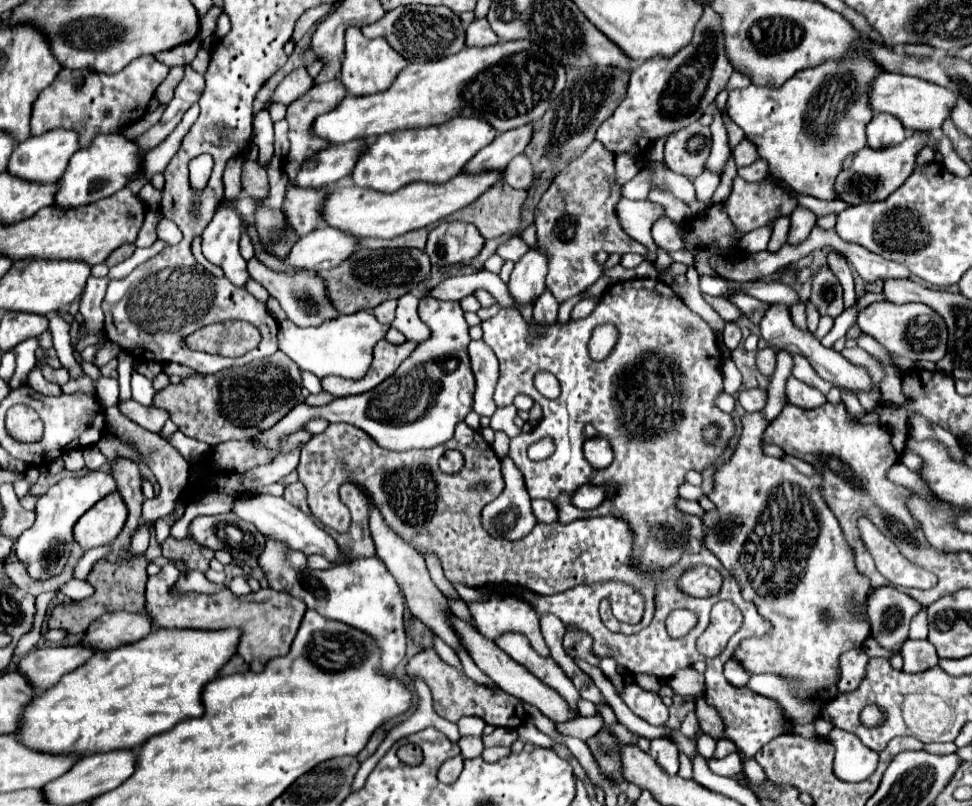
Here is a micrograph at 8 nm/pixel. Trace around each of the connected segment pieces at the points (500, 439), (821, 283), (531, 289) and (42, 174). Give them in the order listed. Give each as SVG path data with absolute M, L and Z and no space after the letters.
M498 430L498 432L496 432L496 438L494 438L494 444L492 444L496 456L502 458L502 456L508 454L508 442L510 442L510 438L508 438L502 430Z
M824 266L812 278L812 296L810 296L810 300L816 304L816 308L822 316L836 318L836 316L842 314L842 310L844 310L842 288L840 288L840 282L836 280L836 276L832 274L832 270L828 266Z
M530 224L528 228L522 230L520 236L530 244L530 252L516 262L512 276L508 280L508 290L510 290L510 296L514 298L514 306L512 306L514 310L520 310L520 306L532 304L546 290L544 286L546 260L544 256L540 256L536 248L536 226Z
M54 130L48 134L42 134L40 138L28 138L26 142L18 144L8 160L8 174L18 176L28 182L36 184L50 184L56 182L58 176L62 174L64 166L68 164L70 156L78 150L78 136L72 130Z

